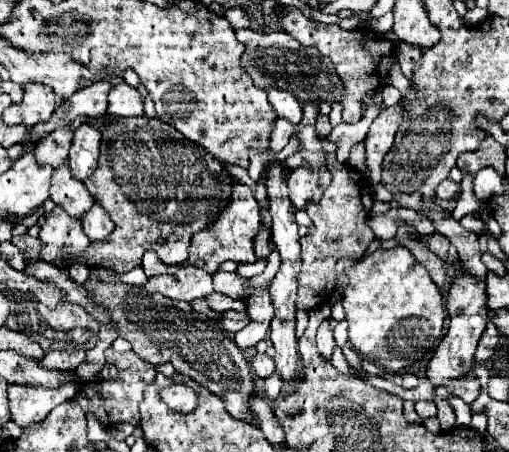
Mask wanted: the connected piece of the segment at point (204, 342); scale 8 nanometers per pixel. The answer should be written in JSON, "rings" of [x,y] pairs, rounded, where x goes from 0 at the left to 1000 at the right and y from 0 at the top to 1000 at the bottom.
{"rings":[[[187,604],[167,635],[179,644],[179,657],[191,670],[214,679],[218,701],[234,723],[234,746],[250,750],[273,790],[301,808],[336,803],[356,830],[399,847],[399,856],[430,874],[454,918],[466,927],[485,927],[493,940],[509,945],[493,918],[493,900],[485,900],[493,874],[501,874],[497,825],[473,772],[462,763],[454,741],[430,723],[430,715],[411,706],[403,692],[387,692],[367,666],[340,666],[312,648],[297,653],[281,644],[281,635],[265,631],[198,626]]]}

